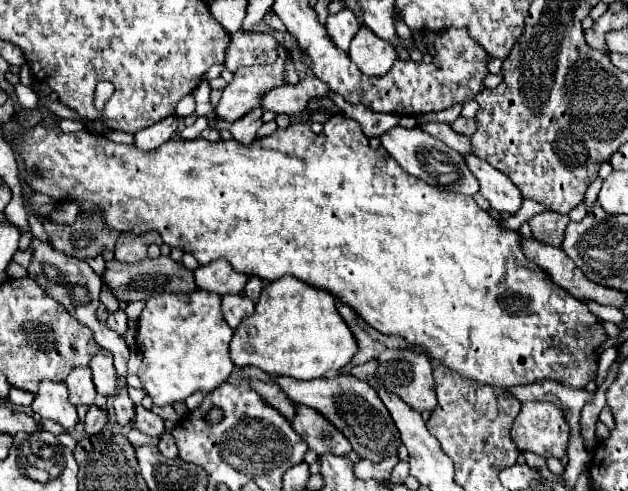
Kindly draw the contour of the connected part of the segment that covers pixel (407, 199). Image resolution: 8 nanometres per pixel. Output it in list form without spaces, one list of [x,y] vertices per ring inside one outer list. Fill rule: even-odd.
[[[333,115],[327,123],[321,135],[315,135],[307,123],[295,123],[287,129],[277,129],[273,135],[255,141],[251,145],[241,145],[237,141],[217,141],[209,143],[205,139],[169,139],[165,145],[161,145],[155,151],[143,153],[135,145],[119,145],[109,141],[103,135],[97,135],[89,129],[77,131],[77,133],[63,133],[59,127],[33,127],[25,131],[17,139],[17,147],[27,163],[29,171],[29,183],[37,193],[45,193],[55,201],[69,199],[81,203],[81,211],[89,211],[91,205],[99,205],[103,209],[105,221],[117,229],[117,231],[129,231],[135,235],[147,233],[147,231],[159,231],[163,237],[163,243],[169,247],[181,247],[195,255],[195,259],[201,265],[207,265],[215,259],[225,257],[235,271],[255,275],[263,281],[277,281],[283,275],[293,275],[313,287],[327,289],[329,293],[337,295],[343,303],[353,307],[373,329],[385,335],[399,335],[409,345],[419,347],[427,357],[433,361],[449,367],[451,371],[459,373],[461,377],[467,377],[471,381],[477,381],[481,385],[491,387],[517,387],[517,385],[531,385],[535,381],[563,381],[563,385],[571,385],[577,389],[583,389],[589,381],[595,379],[599,369],[599,347],[609,339],[603,321],[595,317],[589,307],[571,297],[563,287],[555,285],[539,265],[535,265],[531,259],[523,255],[523,241],[521,233],[505,229],[497,219],[493,219],[487,211],[483,211],[471,197],[463,197],[457,193],[439,191],[437,187],[427,185],[419,177],[407,175],[399,163],[383,149],[373,149],[369,145],[369,139],[361,133],[361,125],[345,115]],[[33,167],[41,171],[41,175],[33,175]]]

